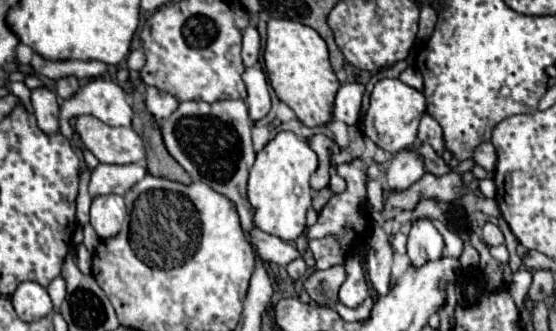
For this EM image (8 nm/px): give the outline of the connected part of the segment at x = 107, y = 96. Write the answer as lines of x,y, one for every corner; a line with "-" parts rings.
104,78
88,80
74,96
62,100
60,104
60,132
70,138
70,120
80,114
92,114
108,126
130,126
132,108
126,102
124,90

